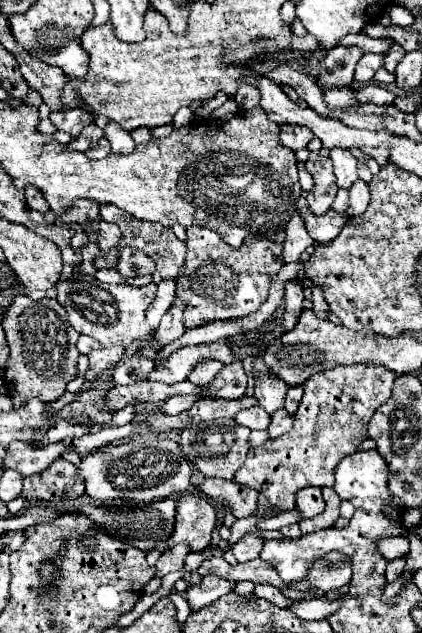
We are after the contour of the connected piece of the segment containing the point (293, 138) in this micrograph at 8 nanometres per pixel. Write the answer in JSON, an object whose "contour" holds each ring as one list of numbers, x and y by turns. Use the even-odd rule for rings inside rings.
{"contour":[[279,125,279,139,285,147,299,151,307,147,307,143,313,139,313,133,309,127,303,125]]}

